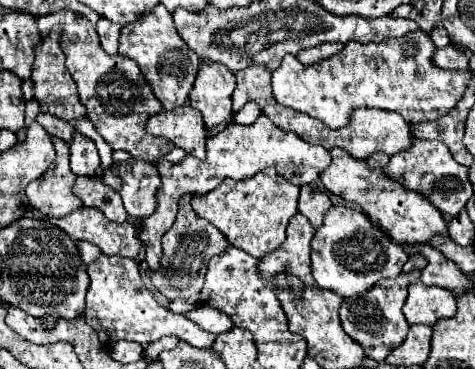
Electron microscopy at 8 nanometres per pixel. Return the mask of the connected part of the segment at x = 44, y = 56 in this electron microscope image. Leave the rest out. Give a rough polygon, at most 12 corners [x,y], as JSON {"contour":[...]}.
{"contour":[[59,27],[35,47],[31,79],[43,113],[85,115],[65,69]]}

